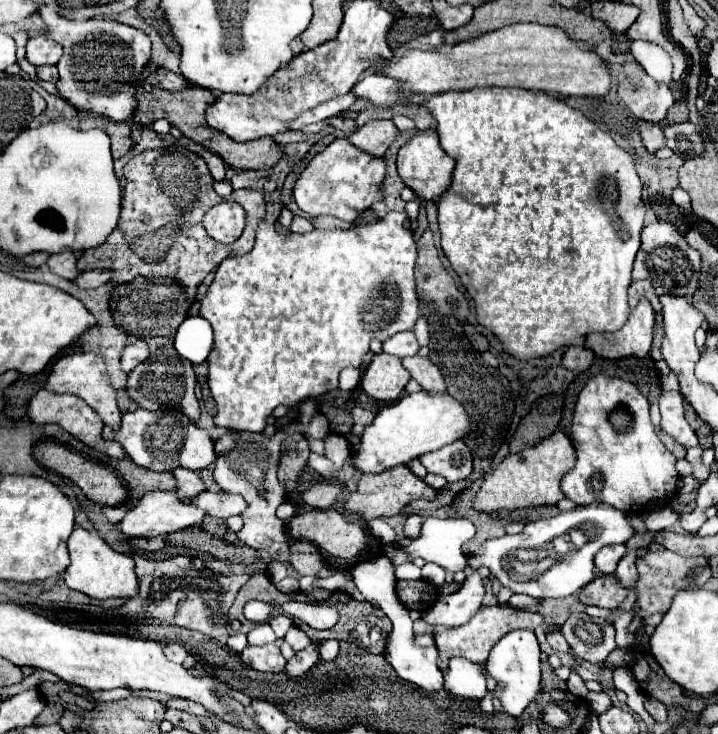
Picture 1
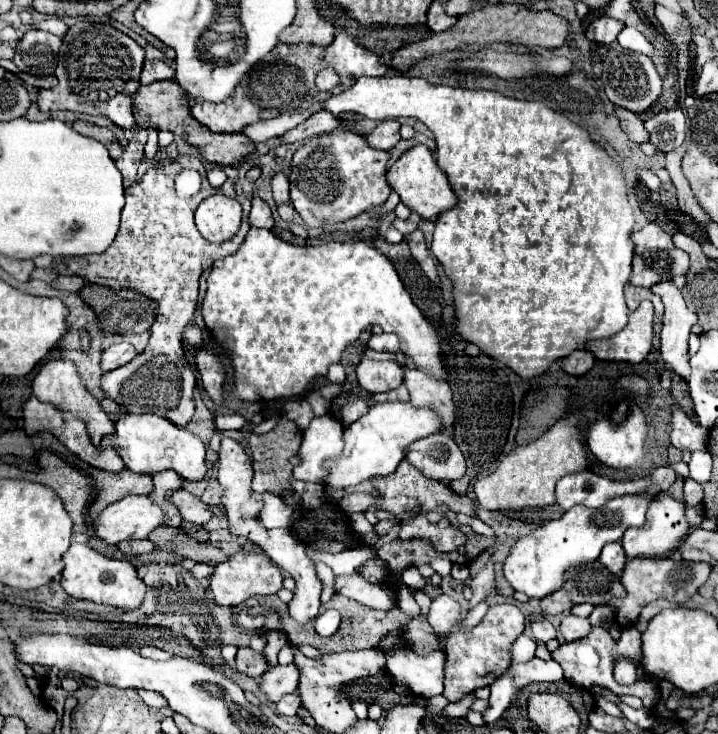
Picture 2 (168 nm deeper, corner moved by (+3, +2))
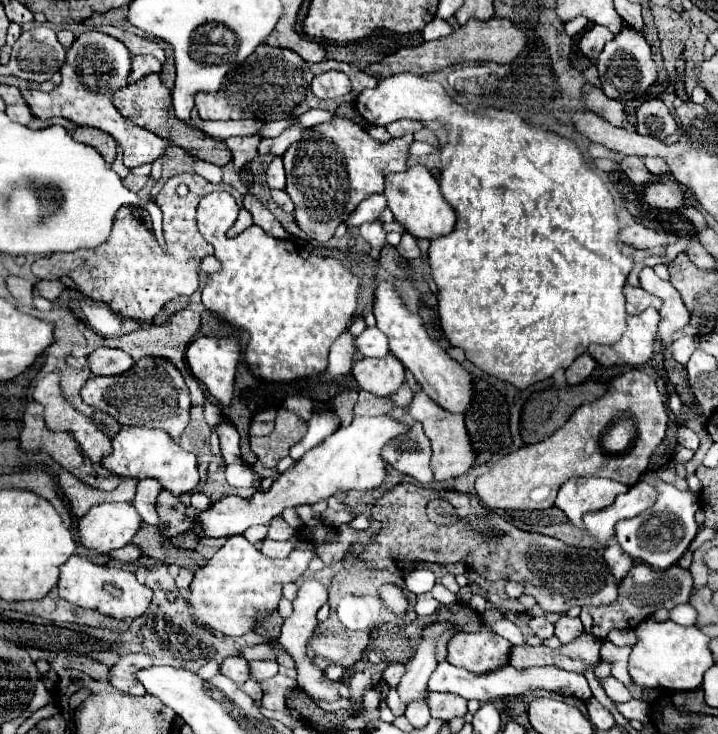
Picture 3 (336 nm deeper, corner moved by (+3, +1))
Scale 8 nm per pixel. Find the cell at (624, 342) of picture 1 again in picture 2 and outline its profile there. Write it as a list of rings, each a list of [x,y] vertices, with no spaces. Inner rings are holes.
[[[644,300],[638,310],[630,314],[630,320],[622,332],[606,340],[592,340],[586,344],[586,350],[600,360],[638,364],[652,348],[652,318],[654,306],[652,302]]]

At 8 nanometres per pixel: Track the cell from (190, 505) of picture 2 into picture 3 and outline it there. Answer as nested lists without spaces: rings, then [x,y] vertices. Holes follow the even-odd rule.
[[[162,489],[158,495],[158,515],[160,515],[158,529],[166,537],[174,537],[178,533],[198,527],[196,519],[190,517],[188,507],[174,493],[168,493],[166,489]]]

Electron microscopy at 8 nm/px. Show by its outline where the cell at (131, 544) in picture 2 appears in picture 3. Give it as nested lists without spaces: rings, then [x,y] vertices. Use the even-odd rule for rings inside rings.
[[[130,543],[130,545],[126,545],[126,547],[120,547],[120,549],[114,549],[114,551],[110,553],[110,557],[120,559],[120,561],[136,561],[140,555],[142,555],[142,553],[140,553],[140,547],[136,547],[134,543]]]

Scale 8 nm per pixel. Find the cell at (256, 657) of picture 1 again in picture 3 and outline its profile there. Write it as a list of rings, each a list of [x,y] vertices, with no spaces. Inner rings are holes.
[[[228,657],[228,659],[224,659],[220,671],[226,677],[230,677],[232,681],[236,681],[236,683],[244,683],[244,681],[248,681],[252,677],[250,669],[248,669],[248,661],[244,657]]]

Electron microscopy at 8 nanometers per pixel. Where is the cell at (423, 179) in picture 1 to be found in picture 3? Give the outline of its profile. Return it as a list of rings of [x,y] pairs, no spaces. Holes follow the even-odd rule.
[[[420,163],[414,165],[414,167],[408,167],[404,173],[386,175],[384,195],[388,199],[388,207],[394,213],[396,221],[402,223],[408,229],[408,233],[412,233],[418,239],[420,237],[434,239],[434,237],[446,235],[446,233],[450,233],[454,229],[456,211],[442,197],[436,177]]]

